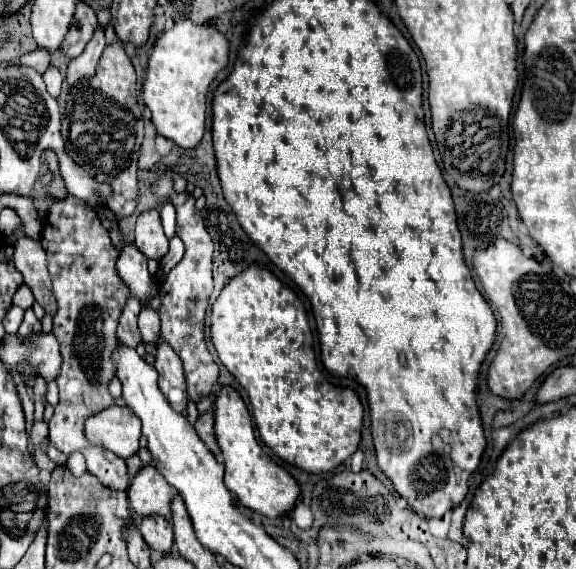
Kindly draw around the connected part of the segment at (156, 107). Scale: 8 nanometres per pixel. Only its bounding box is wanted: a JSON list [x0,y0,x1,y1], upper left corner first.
[143,19,229,149]

